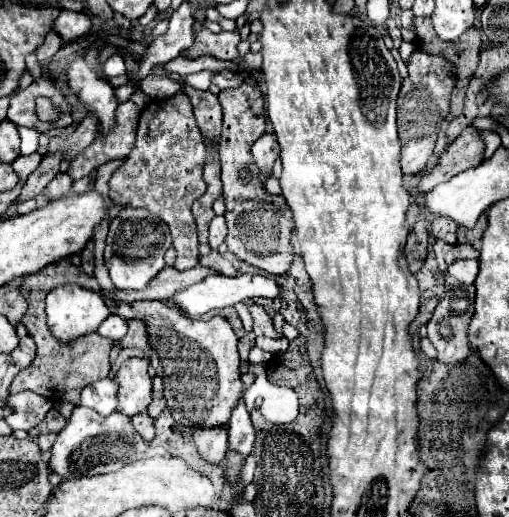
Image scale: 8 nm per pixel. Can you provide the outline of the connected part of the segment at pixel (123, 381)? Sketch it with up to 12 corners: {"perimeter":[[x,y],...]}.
{"perimeter":[[131,357],[115,381],[119,411],[133,417],[151,403],[149,361]]}

